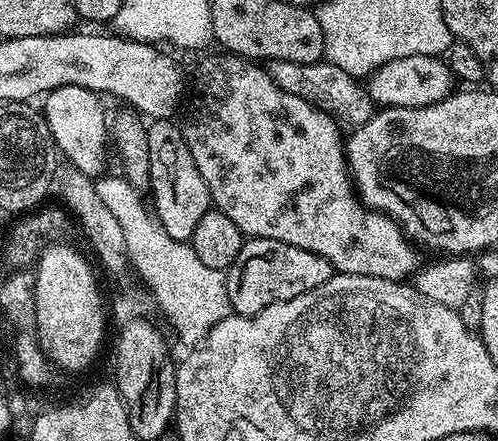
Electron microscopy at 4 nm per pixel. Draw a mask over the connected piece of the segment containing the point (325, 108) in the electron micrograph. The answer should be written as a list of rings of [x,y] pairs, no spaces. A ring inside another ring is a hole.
[[[293,61],[272,62],[269,70],[273,81],[281,85],[289,93],[302,99],[308,99],[314,107],[330,115],[336,123],[354,129],[365,125],[377,110],[377,104],[372,101],[366,86],[356,76],[345,73],[345,69],[337,69],[337,65],[326,61],[301,65]]]

